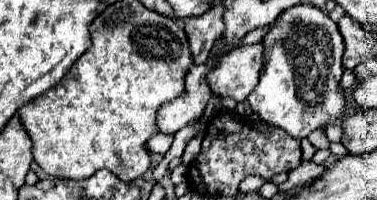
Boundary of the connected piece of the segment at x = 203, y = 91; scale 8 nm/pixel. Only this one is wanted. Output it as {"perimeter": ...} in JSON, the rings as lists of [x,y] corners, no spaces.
{"perimeter":[[[198,64],[198,66],[192,66],[188,70],[182,96],[164,104],[158,112],[156,122],[158,122],[160,132],[174,134],[174,132],[178,132],[180,128],[184,128],[190,122],[198,120],[204,114],[204,108],[206,108],[206,104],[212,96],[210,86],[206,84],[206,76],[214,68],[216,68],[216,64],[214,66]]]}

